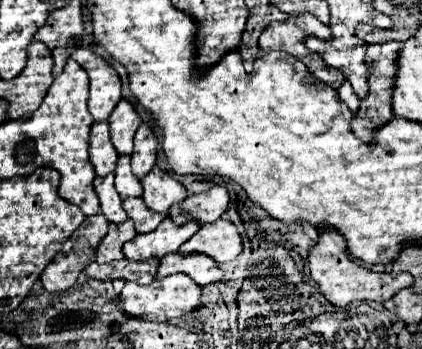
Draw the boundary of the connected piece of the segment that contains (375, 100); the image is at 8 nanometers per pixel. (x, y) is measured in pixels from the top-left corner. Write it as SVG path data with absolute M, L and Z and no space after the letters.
M384 41L380 45L380 61L368 65L370 93L360 99L360 109L354 115L350 129L360 141L372 141L372 131L384 125L392 117L392 83L394 83L394 61L402 43Z

